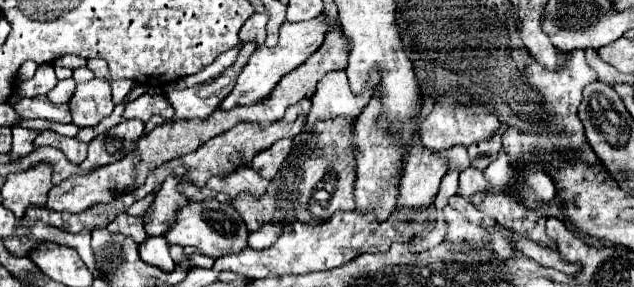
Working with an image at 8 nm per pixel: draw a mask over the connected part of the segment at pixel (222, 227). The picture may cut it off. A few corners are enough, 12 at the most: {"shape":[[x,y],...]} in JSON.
{"shape":[[189,202],[165,234],[221,258],[247,248],[249,230],[231,204]]}

